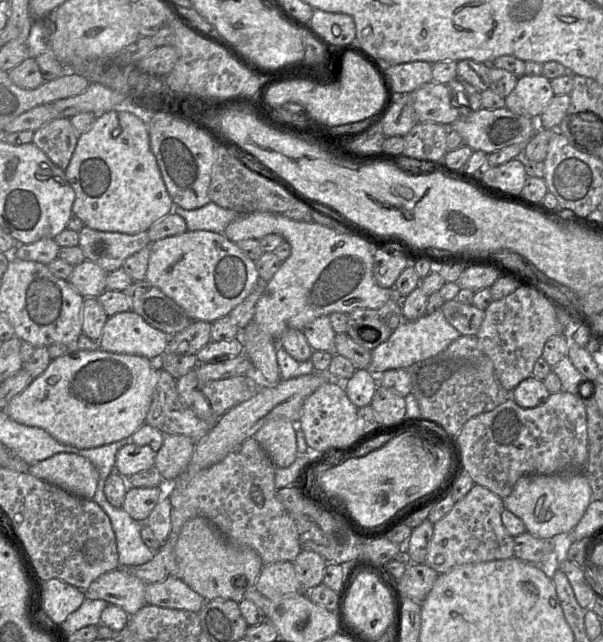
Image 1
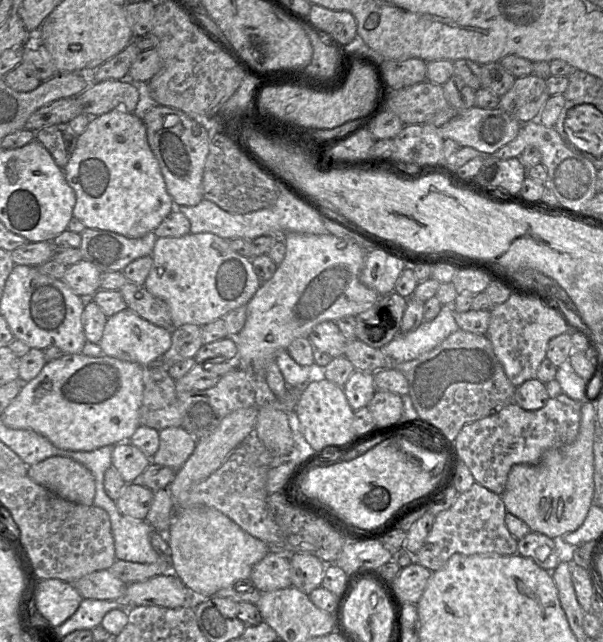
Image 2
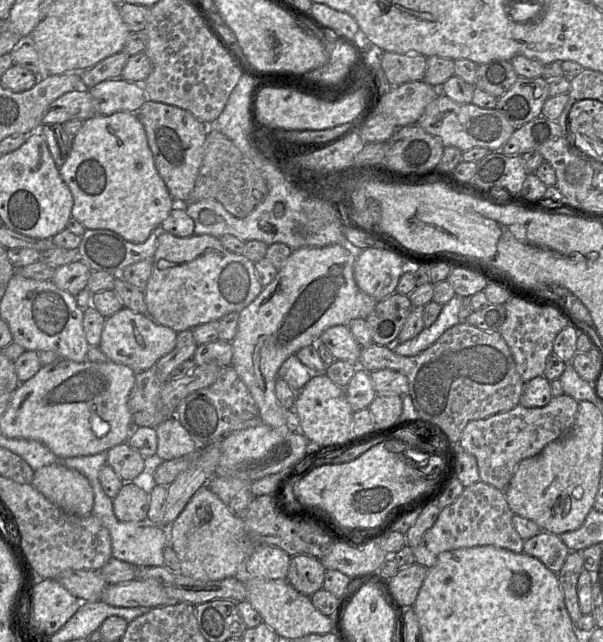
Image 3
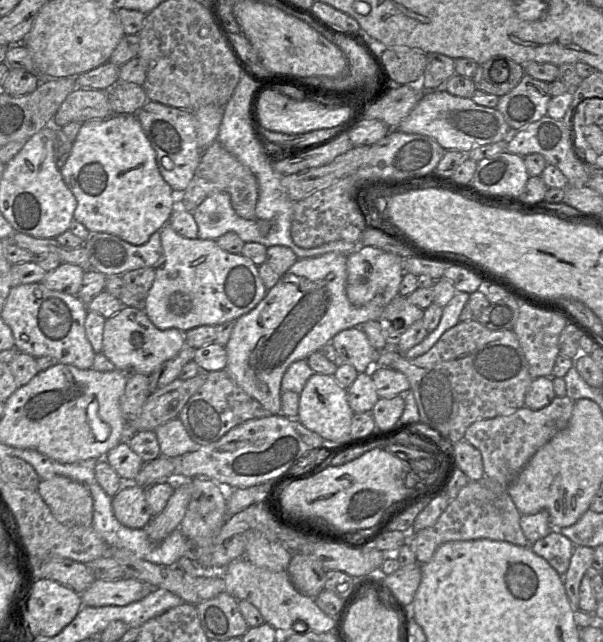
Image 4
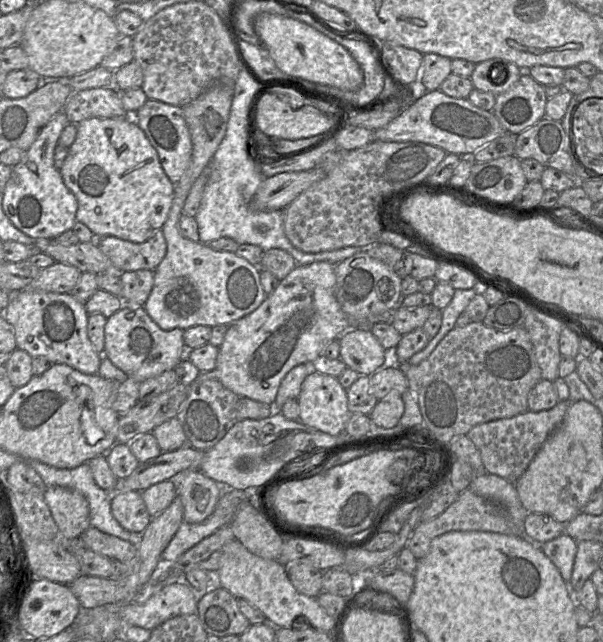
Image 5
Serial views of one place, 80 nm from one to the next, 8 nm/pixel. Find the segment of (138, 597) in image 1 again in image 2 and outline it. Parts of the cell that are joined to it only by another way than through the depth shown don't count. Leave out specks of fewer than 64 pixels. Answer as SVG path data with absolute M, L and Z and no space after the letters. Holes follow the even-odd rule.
M108 570L95 571L75 582L73 586L83 599L124 600L127 584Z

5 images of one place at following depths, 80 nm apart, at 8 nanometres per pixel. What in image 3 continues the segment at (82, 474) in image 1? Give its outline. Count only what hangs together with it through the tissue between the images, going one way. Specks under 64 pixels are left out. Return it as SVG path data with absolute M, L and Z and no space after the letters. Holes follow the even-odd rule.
M59 464L34 471L33 487L63 511L80 517L92 514L94 492L80 472Z

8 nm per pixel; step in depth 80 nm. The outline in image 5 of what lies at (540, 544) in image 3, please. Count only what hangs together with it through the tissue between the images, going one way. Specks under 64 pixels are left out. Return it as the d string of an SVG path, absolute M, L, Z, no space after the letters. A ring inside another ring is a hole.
M563 533L555 539L543 543L540 548L558 568L563 579L569 583L577 552L577 541Z

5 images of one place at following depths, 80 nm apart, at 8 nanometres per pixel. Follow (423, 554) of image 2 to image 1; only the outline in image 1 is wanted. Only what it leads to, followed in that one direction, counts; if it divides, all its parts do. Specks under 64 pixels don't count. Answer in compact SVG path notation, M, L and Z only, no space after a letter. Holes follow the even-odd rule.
M479 484L473 485L470 491L439 521L433 524L433 536L430 541L424 564L438 574L449 572L452 568L471 563L503 560L514 557L514 537L502 523L504 510L503 499Z

